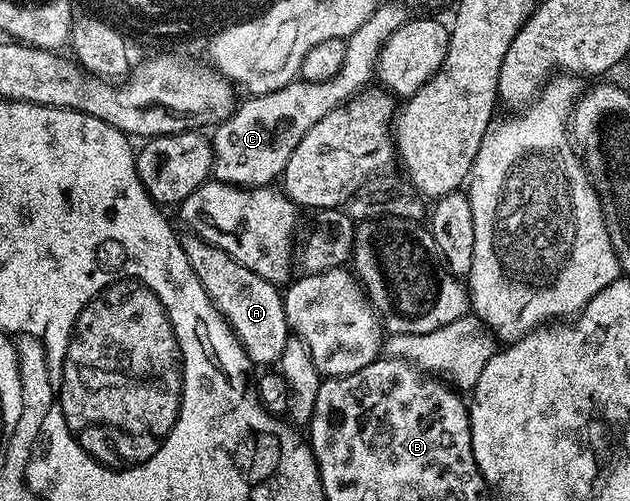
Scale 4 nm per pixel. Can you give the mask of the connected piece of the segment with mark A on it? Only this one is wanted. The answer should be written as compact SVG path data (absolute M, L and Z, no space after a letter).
M187 236L182 239L182 244L193 272L197 272L197 280L201 280L212 304L219 310L219 315L230 324L231 331L243 345L243 351L252 363L256 367L263 366L259 368L270 367L267 366L270 362L278 363L285 352L289 337L280 287L257 276L257 272L245 268L245 264L237 264L233 256L229 256L221 248L210 246L205 240Z

